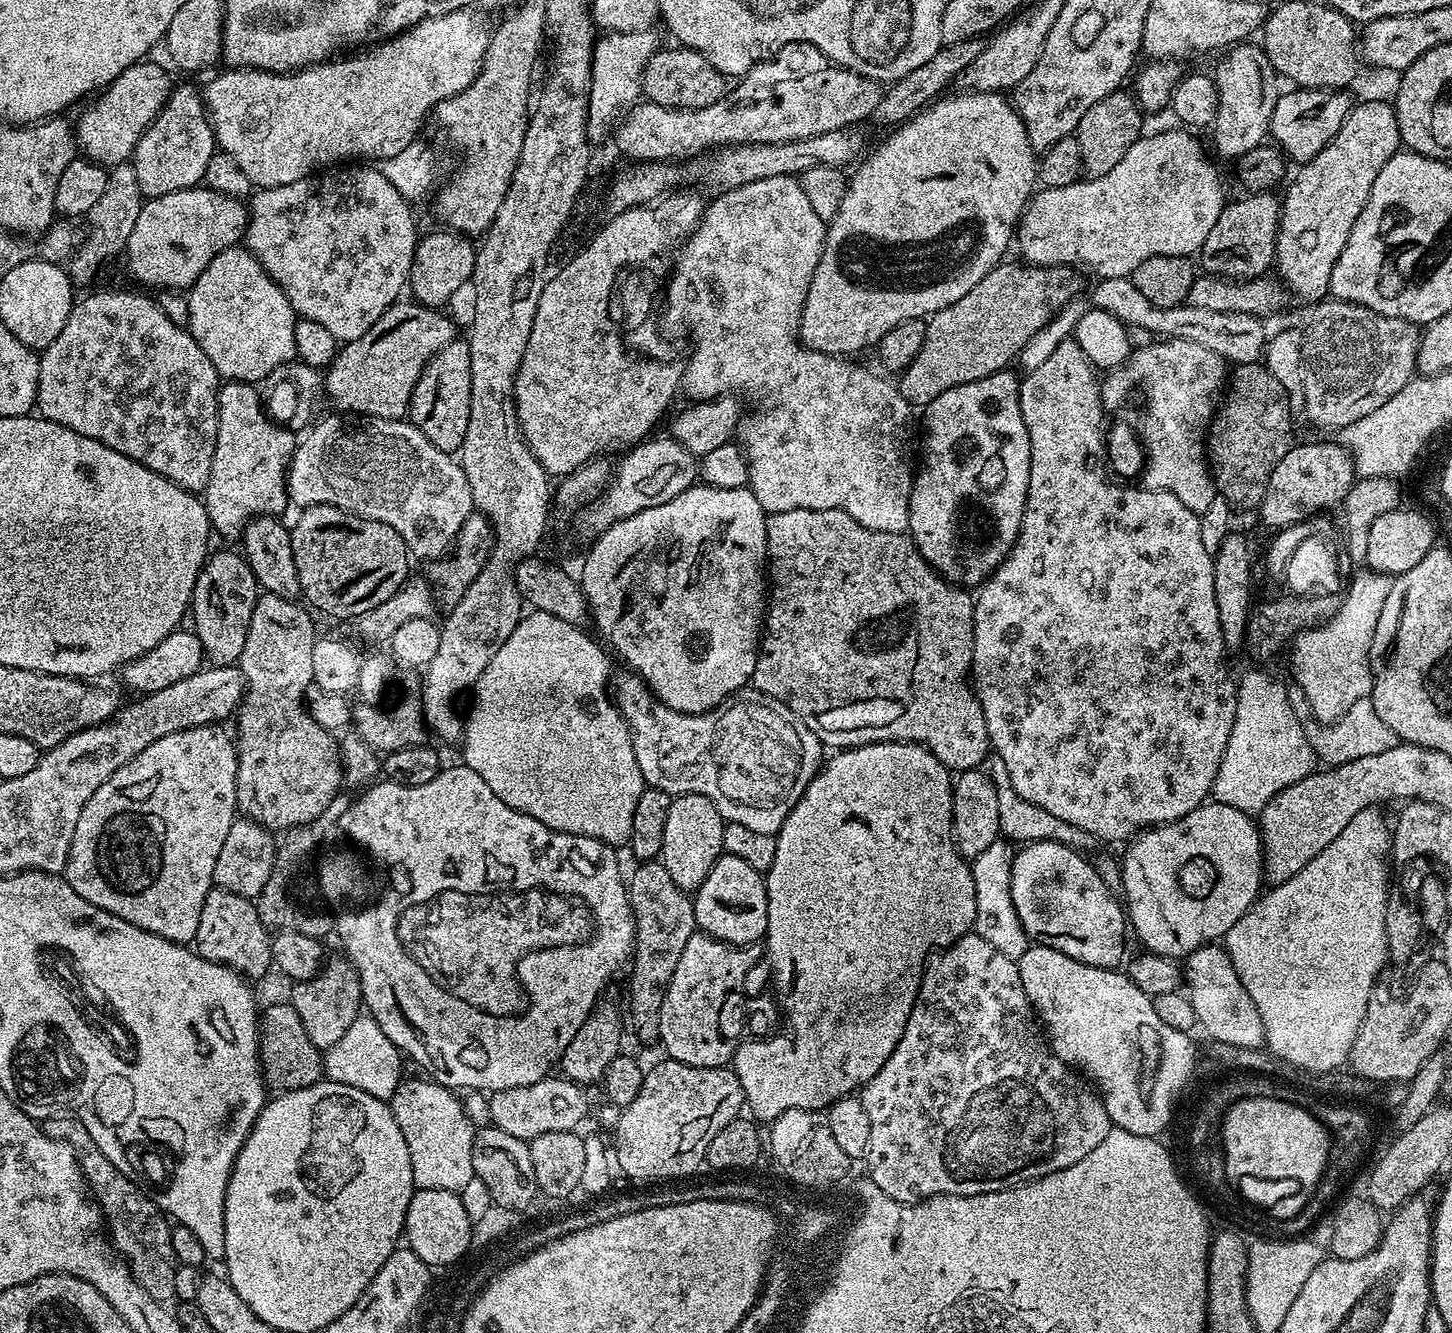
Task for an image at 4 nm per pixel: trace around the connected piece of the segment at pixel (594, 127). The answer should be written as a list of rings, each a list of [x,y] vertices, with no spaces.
[[[643,28],[637,32],[609,32],[601,35],[592,55],[592,81],[588,99],[589,141],[609,139],[618,121],[642,96],[644,67],[658,51],[655,31]]]

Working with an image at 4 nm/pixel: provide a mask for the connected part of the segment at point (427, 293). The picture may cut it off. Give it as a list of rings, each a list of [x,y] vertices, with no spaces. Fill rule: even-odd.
[[[451,230],[421,235],[416,241],[414,262],[408,275],[407,287],[412,288],[411,299],[427,308],[443,309],[452,300],[452,295],[460,287],[467,285],[472,278],[476,261],[477,245],[469,237]]]

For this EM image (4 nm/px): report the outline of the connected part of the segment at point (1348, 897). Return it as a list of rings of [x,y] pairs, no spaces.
[[[1372,810],[1367,814],[1355,816],[1343,828],[1342,834],[1338,834],[1338,838],[1334,838],[1334,842],[1330,842],[1330,846],[1326,846],[1310,862],[1306,862],[1306,866],[1302,866],[1302,870],[1298,870],[1298,874],[1294,874],[1294,878],[1269,887],[1252,905],[1252,909],[1246,914],[1242,914],[1242,918],[1238,918],[1238,922],[1234,922],[1234,926],[1230,926],[1230,930],[1222,941],[1222,947],[1227,952],[1238,978],[1242,978],[1243,986],[1246,986],[1247,993],[1253,998],[1254,1005],[1261,1014],[1262,1026],[1265,1027],[1264,1043],[1267,1051],[1294,1066],[1306,1069],[1307,1072],[1335,1072],[1348,1064],[1348,1055],[1354,1046],[1358,1026],[1362,1026],[1362,1018],[1366,1014],[1366,1002],[1370,1002],[1372,987],[1377,980],[1381,979],[1383,972],[1380,971],[1383,970],[1384,964],[1389,963],[1386,902],[1390,891],[1388,868],[1390,869],[1389,852],[1392,846],[1392,833],[1389,821],[1387,824],[1380,812],[1383,811]]]

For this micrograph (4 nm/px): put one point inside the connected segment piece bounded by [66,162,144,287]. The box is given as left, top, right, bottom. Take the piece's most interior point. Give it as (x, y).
(113, 217)

